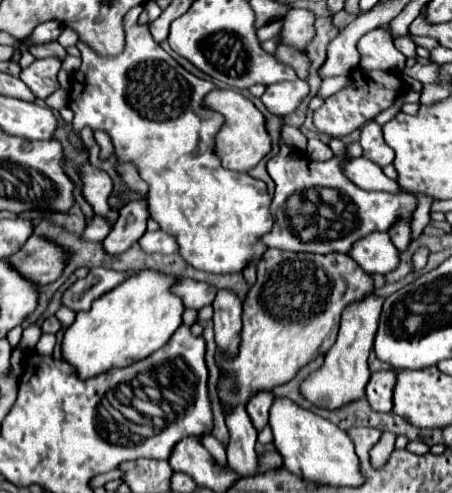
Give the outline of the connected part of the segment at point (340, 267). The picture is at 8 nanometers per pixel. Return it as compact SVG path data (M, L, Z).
M267 249L263 253L263 259L259 259L257 263L257 281L243 301L243 343L239 345L239 355L231 359L231 369L227 367L227 371L231 371L231 379L235 379L235 395L227 395L227 383L221 383L223 379L227 379L227 375L223 375L223 367L219 367L221 377L217 383L217 393L223 405L223 413L227 415L227 407L231 407L231 403L247 403L253 393L273 391L275 387L291 381L299 373L299 369L303 369L315 357L325 355L335 343L341 311L351 301L359 301L371 291L373 279L351 257L343 253L315 255Z

